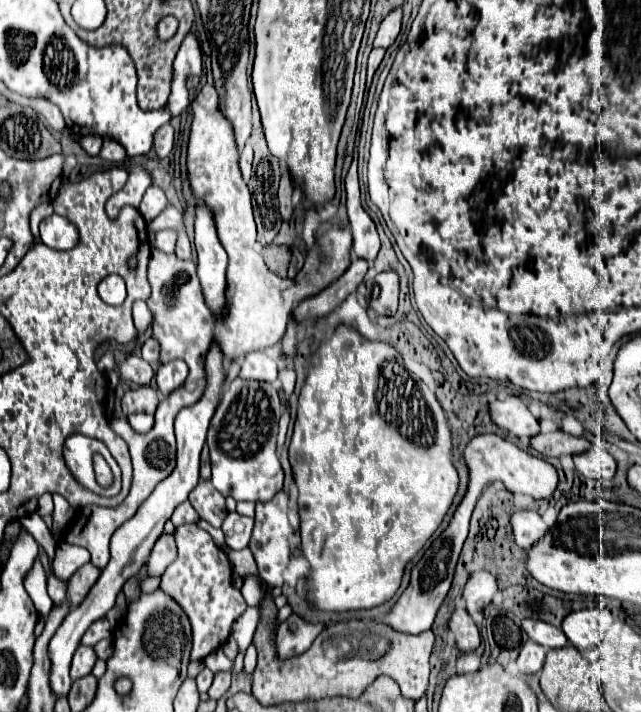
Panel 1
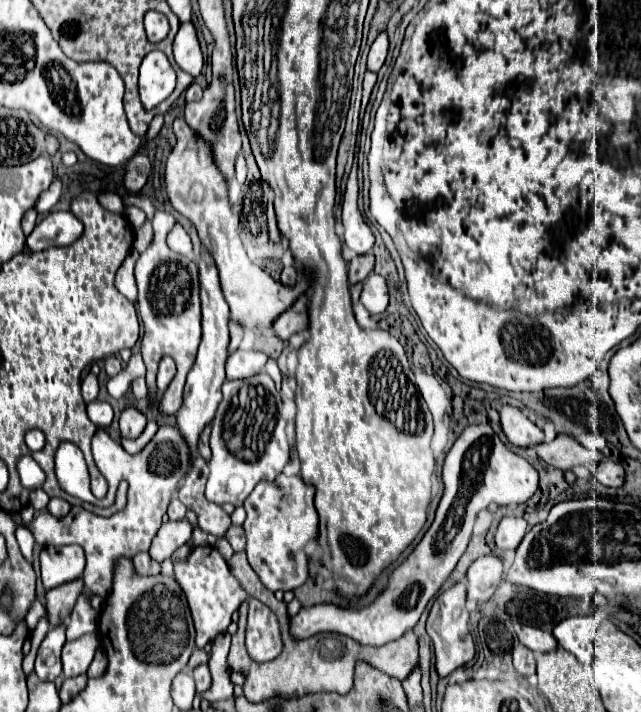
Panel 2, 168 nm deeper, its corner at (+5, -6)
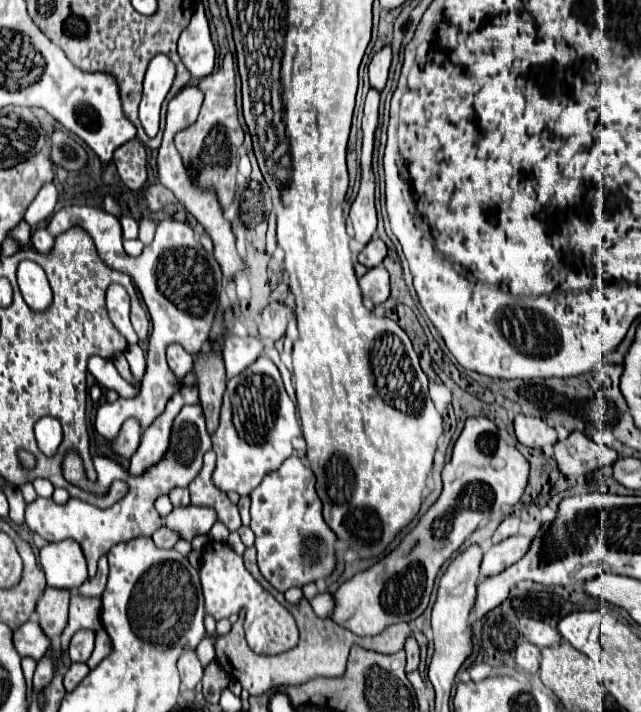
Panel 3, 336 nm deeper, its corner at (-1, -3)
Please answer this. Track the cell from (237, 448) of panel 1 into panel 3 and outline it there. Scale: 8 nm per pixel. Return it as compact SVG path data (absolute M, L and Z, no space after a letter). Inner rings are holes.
M262 355L250 369L228 381L220 425L212 435L218 457L212 473L214 487L222 493L236 491L240 497L250 495L268 471L276 471L294 453L292 439L300 435L296 407L284 389L280 371L266 355Z

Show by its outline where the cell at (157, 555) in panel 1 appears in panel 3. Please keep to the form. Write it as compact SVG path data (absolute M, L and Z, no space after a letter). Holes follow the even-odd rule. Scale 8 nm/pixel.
M182 507L182 509L172 509L168 517L164 517L164 525L178 533L180 539L192 541L198 535L206 535L210 527L216 523L216 513L206 507Z

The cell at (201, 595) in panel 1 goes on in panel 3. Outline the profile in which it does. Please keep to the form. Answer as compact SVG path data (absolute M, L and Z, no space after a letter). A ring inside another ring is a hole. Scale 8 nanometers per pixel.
M208 541L202 551L202 567L200 567L202 593L206 599L206 615L212 615L216 621L228 619L232 613L238 613L246 607L246 623L248 645L258 655L278 655L290 651L298 645L298 627L294 617L286 607L282 607L244 567L242 557L236 555L230 545Z

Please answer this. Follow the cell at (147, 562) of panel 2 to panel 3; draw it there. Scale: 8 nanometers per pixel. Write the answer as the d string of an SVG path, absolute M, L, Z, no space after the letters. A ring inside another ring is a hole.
M158 529L154 535L152 535L152 539L154 539L154 545L156 547L160 547L160 549L170 549L172 545L176 545L176 541L178 541L178 535L176 533L170 533L170 529Z

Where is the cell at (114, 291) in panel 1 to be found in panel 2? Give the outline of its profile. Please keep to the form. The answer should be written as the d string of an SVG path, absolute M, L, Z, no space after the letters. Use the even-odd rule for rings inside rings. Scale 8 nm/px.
M132 248L132 252L126 256L124 264L116 272L116 288L130 298L132 302L136 300L136 280L134 280L134 264L138 260L138 252Z

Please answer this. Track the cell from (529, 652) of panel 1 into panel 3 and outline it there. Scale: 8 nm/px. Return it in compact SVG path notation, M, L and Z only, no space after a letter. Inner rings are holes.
M520 641L516 645L516 663L528 673L536 673L540 663L540 649L528 641Z

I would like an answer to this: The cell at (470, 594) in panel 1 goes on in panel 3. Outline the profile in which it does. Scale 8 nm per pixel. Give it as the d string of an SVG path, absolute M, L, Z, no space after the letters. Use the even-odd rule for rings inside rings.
M514 535L506 541L502 541L502 543L492 545L484 553L484 559L482 559L482 565L480 565L482 577L494 577L496 573L502 573L502 569L520 561L528 547L530 547L530 539L522 537L522 535Z

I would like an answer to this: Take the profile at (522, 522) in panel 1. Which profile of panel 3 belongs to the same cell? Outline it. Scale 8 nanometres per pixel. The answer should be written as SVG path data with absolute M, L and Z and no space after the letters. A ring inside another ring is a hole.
M508 517L500 523L500 527L496 529L494 537L492 537L492 543L500 543L512 535L518 535L518 525L520 525L520 519L518 517Z

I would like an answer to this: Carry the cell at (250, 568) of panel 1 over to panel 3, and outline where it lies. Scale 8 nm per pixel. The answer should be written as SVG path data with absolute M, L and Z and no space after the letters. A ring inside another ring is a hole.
M248 547L244 551L244 565L250 571L253 577L269 591L276 600L290 609L290 613L296 617L298 629L300 629L300 641L294 649L280 653L280 655L256 655L250 647L244 636L244 618L245 612L239 613L239 619L232 625L232 631L228 635L220 635L214 639L214 649L216 649L216 659L220 665L224 665L224 671L230 673L234 679L238 679L242 683L242 687L250 693L250 695L262 695L266 691L270 691L272 687L282 687L282 685L304 685L306 681L314 679L314 677L342 677L346 673L346 661L348 661L348 653L350 647L356 643L364 649L376 651L376 653L398 653L404 649L406 639L410 637L412 629L408 623L398 623L390 629L386 629L386 633L380 633L378 637L358 637L354 633L350 633L348 629L342 629L340 625L334 625L330 619L320 619L316 617L316 613L312 611L310 603L306 599L302 599L300 603L289 603L285 600L284 594L274 589L258 571L256 565L256 549Z

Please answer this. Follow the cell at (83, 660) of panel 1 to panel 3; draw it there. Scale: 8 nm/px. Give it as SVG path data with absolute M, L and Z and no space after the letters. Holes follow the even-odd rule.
M78 631L70 641L70 659L74 663L86 663L94 651L94 633L92 631Z

